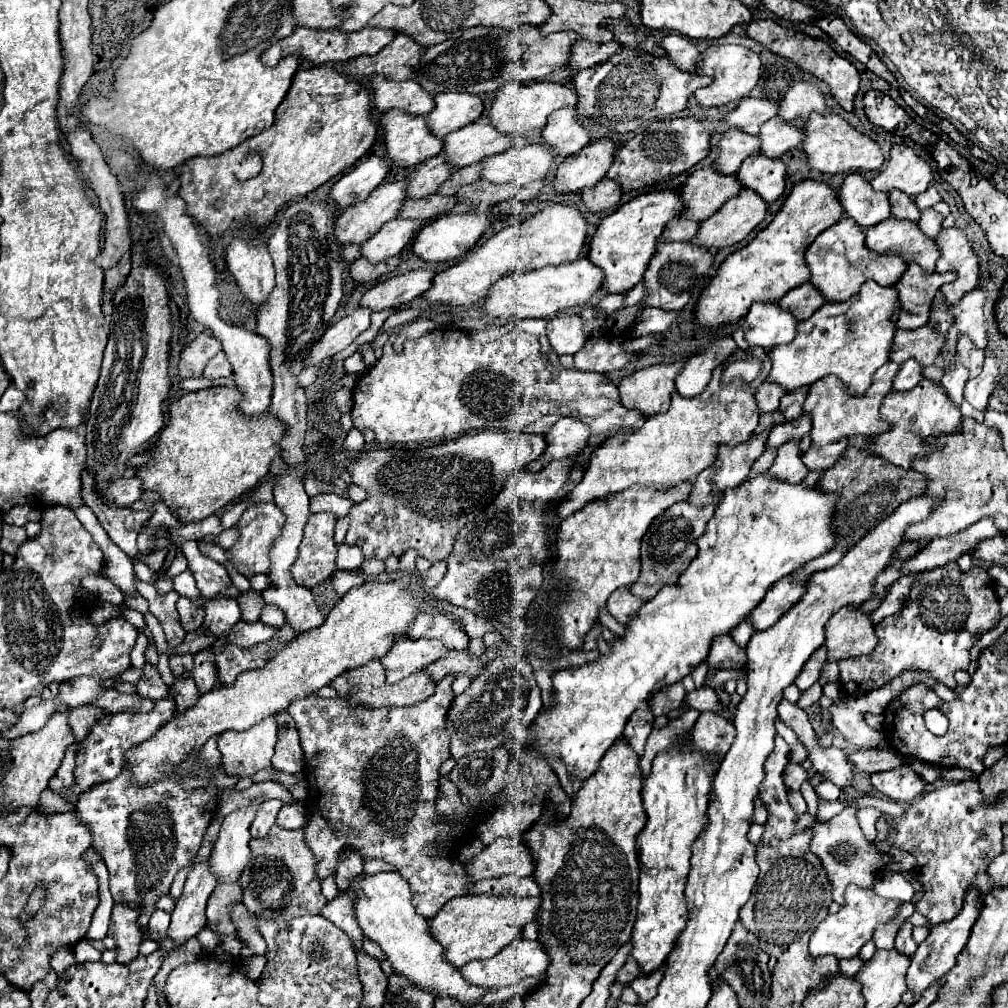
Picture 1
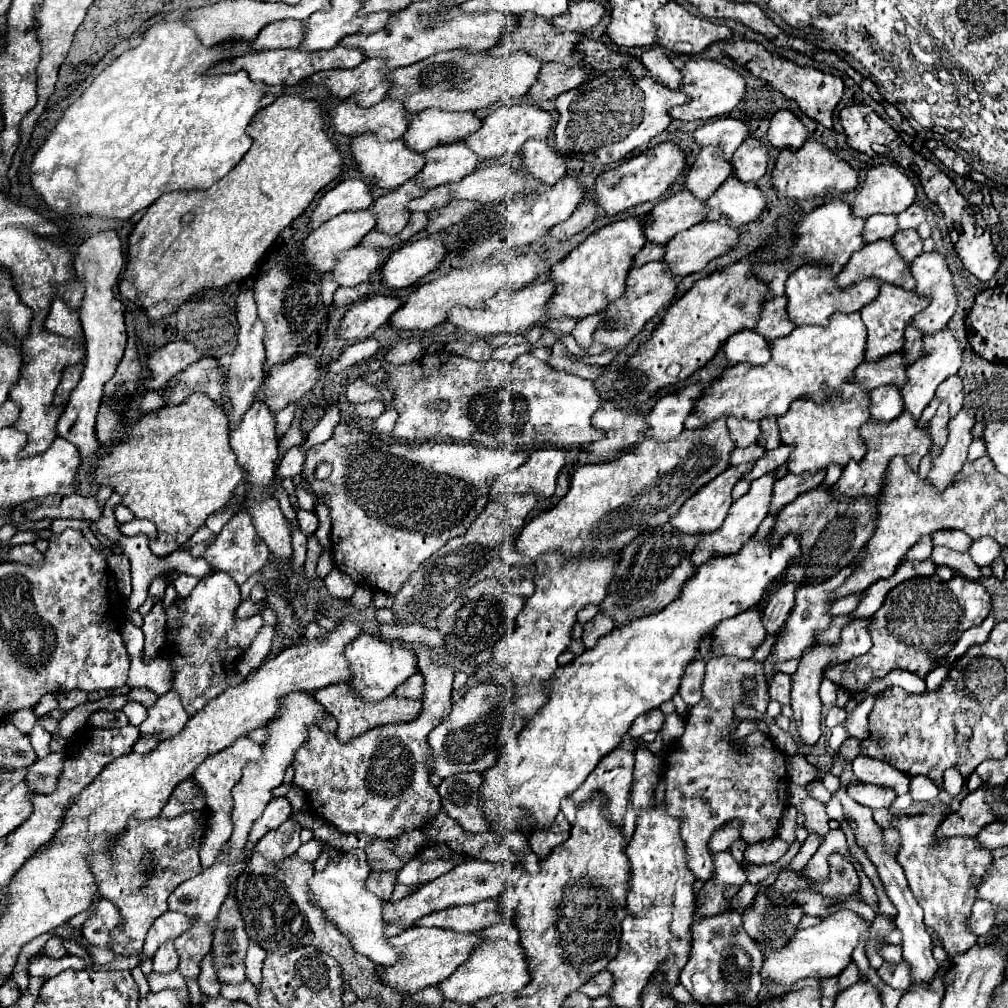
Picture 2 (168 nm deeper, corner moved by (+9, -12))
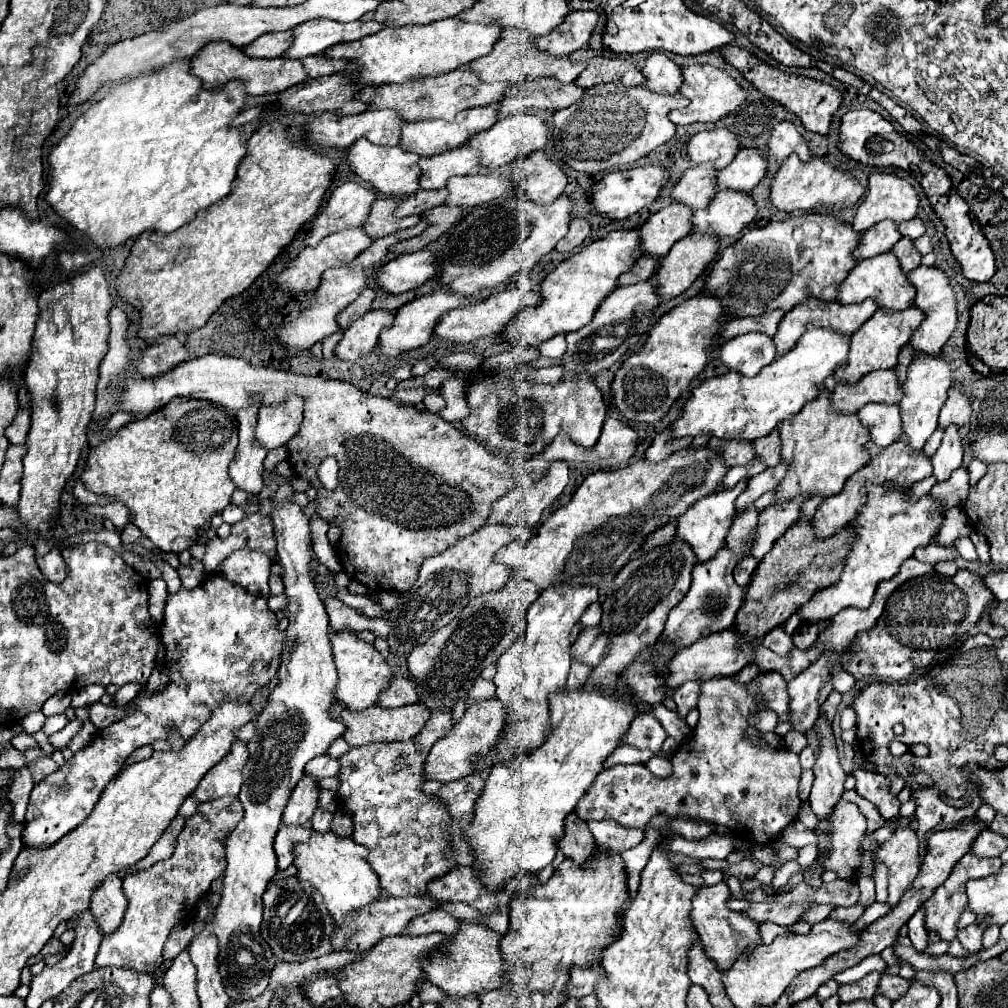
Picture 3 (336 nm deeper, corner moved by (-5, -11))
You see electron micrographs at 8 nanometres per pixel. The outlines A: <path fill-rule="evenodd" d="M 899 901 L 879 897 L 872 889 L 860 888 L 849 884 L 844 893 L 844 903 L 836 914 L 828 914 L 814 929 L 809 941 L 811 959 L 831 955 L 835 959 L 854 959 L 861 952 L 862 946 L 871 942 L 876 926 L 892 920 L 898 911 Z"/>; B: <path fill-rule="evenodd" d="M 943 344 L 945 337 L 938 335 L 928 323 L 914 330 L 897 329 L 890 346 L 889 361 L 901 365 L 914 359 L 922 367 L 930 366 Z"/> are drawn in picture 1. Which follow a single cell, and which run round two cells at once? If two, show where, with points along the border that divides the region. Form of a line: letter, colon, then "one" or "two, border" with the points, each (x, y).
A: one
B: one

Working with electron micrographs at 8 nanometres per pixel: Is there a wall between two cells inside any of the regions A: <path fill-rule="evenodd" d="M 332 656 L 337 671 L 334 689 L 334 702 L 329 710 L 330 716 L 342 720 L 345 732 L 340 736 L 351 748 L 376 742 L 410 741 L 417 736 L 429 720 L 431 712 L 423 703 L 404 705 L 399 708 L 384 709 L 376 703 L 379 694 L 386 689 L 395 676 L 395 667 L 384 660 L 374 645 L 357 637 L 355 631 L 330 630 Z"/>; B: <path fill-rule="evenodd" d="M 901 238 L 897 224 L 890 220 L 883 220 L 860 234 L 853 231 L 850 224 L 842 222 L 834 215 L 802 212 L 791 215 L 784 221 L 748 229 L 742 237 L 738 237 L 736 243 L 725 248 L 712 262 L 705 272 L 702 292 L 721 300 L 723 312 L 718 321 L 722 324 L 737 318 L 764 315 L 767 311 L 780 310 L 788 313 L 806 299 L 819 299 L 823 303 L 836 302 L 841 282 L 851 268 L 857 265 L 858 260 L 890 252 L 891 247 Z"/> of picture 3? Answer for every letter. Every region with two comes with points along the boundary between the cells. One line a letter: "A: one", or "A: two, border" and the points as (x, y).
A: two, border (334, 702), (338, 701), (351, 710), (361, 710), (376, 704)
B: two, border (861, 234), (858, 238), (858, 243), (852, 250), (852, 254), (857, 260)

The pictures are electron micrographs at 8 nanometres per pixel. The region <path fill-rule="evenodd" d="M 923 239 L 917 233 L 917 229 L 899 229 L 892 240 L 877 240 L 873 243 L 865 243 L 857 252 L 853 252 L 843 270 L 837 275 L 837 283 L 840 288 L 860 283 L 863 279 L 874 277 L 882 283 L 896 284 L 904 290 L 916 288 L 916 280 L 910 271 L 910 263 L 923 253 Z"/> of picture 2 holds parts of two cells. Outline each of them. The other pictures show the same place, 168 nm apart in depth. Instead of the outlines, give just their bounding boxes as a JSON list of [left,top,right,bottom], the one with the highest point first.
[[892,229,923,263],[837,239,916,290]]

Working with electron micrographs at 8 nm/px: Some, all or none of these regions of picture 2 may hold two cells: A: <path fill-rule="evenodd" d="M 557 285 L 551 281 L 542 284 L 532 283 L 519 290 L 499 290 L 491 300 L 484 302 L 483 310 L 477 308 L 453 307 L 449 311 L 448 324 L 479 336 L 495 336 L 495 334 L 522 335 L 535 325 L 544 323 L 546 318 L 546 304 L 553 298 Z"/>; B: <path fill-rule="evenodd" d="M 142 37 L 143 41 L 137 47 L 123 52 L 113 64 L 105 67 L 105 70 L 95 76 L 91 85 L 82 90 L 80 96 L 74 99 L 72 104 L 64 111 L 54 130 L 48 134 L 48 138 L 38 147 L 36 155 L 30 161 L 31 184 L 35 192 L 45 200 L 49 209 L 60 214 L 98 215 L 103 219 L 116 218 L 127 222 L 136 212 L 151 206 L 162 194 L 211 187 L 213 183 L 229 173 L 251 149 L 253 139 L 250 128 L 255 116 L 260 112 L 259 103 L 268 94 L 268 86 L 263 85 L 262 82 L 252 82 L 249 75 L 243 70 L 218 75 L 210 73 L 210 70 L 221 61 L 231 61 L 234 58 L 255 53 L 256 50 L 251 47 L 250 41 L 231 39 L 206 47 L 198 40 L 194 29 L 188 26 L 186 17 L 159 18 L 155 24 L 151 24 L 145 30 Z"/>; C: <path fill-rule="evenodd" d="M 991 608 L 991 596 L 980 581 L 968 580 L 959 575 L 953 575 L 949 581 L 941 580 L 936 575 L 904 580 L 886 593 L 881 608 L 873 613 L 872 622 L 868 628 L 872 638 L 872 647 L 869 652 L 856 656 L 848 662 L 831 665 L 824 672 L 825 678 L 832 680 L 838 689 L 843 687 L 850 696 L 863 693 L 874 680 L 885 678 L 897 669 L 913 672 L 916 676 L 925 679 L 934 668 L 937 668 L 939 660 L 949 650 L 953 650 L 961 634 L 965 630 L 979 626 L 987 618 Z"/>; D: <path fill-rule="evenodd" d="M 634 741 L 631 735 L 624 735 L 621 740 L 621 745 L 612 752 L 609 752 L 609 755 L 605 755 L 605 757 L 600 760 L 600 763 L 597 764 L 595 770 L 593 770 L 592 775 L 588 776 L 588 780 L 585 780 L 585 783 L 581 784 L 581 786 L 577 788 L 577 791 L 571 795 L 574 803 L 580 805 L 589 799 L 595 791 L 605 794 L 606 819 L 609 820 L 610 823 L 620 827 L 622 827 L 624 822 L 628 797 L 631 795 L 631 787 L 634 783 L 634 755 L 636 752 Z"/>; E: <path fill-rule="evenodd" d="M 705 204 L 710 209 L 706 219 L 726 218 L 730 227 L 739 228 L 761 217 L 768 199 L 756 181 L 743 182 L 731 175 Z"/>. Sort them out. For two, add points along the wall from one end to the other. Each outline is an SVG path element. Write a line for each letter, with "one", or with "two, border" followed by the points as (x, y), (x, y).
A: one
B: one
C: one
D: one
E: one

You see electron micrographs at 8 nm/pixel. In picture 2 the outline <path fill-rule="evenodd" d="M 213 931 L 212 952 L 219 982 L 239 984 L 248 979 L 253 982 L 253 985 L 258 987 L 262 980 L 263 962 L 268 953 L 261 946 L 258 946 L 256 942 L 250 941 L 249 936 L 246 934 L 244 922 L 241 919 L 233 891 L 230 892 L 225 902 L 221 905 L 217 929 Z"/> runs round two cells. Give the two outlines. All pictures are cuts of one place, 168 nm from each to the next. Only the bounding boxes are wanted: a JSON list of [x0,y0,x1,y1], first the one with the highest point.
[[212,891,249,984],[245,941,267,987]]

